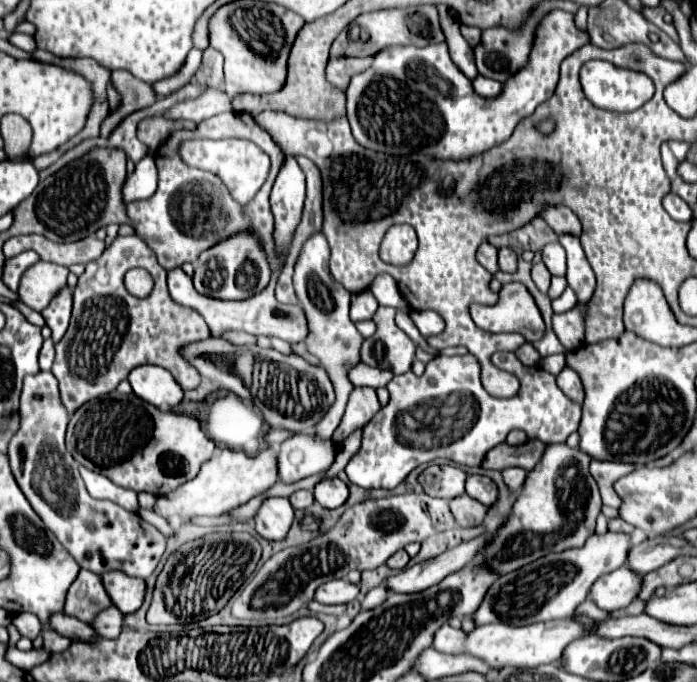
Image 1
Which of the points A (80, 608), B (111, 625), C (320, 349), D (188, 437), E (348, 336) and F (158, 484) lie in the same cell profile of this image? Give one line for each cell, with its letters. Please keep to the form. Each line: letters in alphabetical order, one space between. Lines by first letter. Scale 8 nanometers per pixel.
A
B
C E
D F

